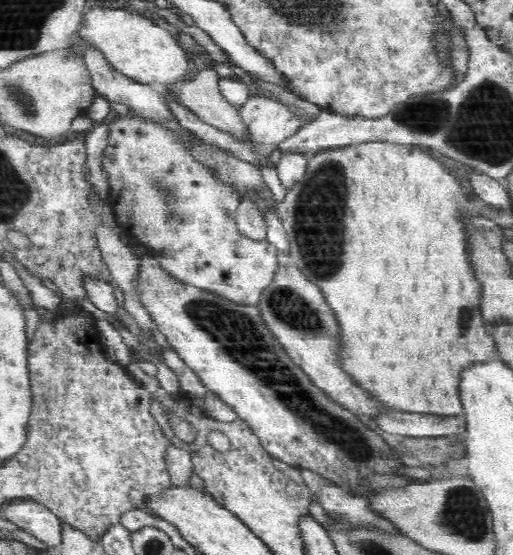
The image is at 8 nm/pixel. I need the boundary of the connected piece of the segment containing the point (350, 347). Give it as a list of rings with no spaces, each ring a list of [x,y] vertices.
[[[371,142],[370,145],[353,146],[350,149],[345,150],[333,150],[333,152],[327,152],[315,156],[308,161],[308,168],[305,176],[293,186],[293,189],[287,193],[287,196],[283,198],[283,202],[276,204],[276,209],[278,210],[278,215],[280,222],[283,223],[288,241],[290,246],[288,247],[288,258],[289,262],[294,264],[304,275],[309,282],[312,282],[317,288],[321,289],[321,294],[323,295],[324,301],[327,306],[331,309],[333,316],[336,320],[336,330],[339,332],[339,344],[335,344],[334,358],[339,368],[342,369],[343,374],[359,389],[367,395],[369,400],[373,400],[382,412],[399,412],[405,414],[419,414],[423,417],[439,417],[439,418],[449,418],[449,417],[459,417],[464,416],[465,409],[463,409],[463,401],[460,395],[463,374],[466,370],[469,370],[471,366],[487,364],[487,362],[495,361],[495,356],[497,356],[497,343],[489,334],[486,322],[482,317],[482,312],[478,301],[478,290],[479,285],[475,282],[473,278],[473,273],[471,272],[468,258],[466,257],[466,246],[464,241],[464,234],[462,233],[462,226],[458,220],[458,212],[461,209],[466,209],[466,195],[461,192],[461,186],[458,180],[453,178],[453,176],[447,171],[447,169],[439,161],[435,160],[429,154],[422,151],[420,148],[403,145],[385,145],[383,142]]]

